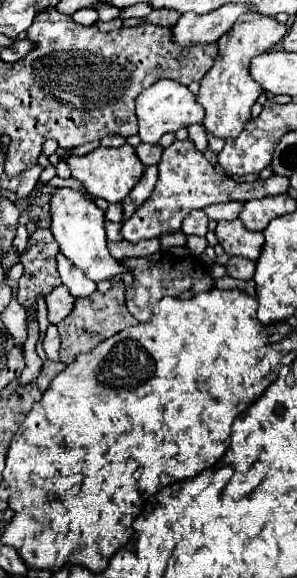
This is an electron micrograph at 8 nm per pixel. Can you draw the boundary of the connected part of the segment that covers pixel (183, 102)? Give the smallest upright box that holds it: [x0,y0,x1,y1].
[136,79,204,145]

